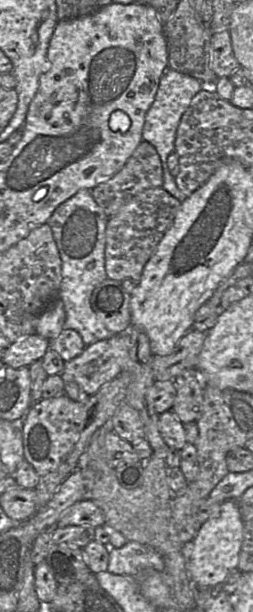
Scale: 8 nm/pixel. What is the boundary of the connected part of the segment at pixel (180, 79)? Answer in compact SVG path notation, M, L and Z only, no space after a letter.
M169 67L166 68L159 80L159 86L154 101L145 115L145 123L142 130L142 139L151 143L161 158L163 168L162 188L180 202L183 202L187 196L177 187L175 177L171 175L168 169L167 158L175 149L176 132L183 113L189 107L192 98L202 89L203 84L199 80Z

